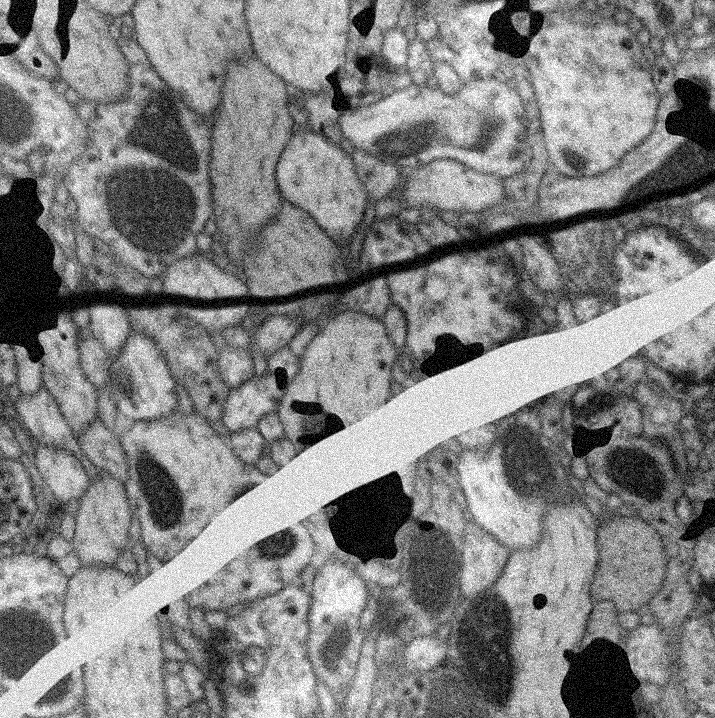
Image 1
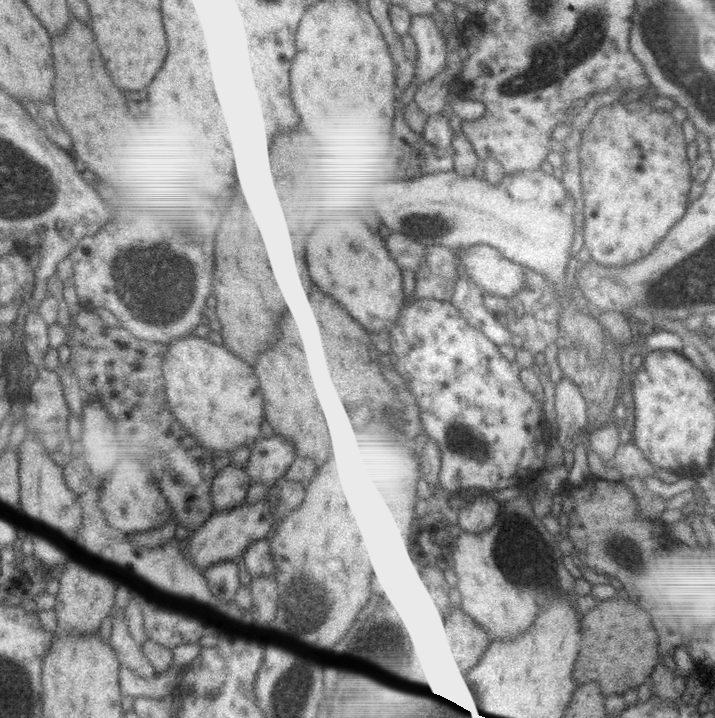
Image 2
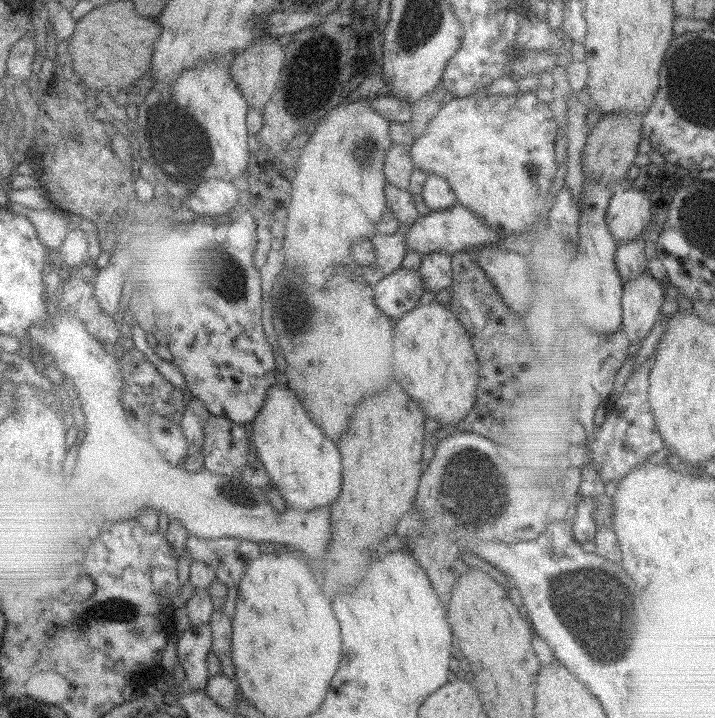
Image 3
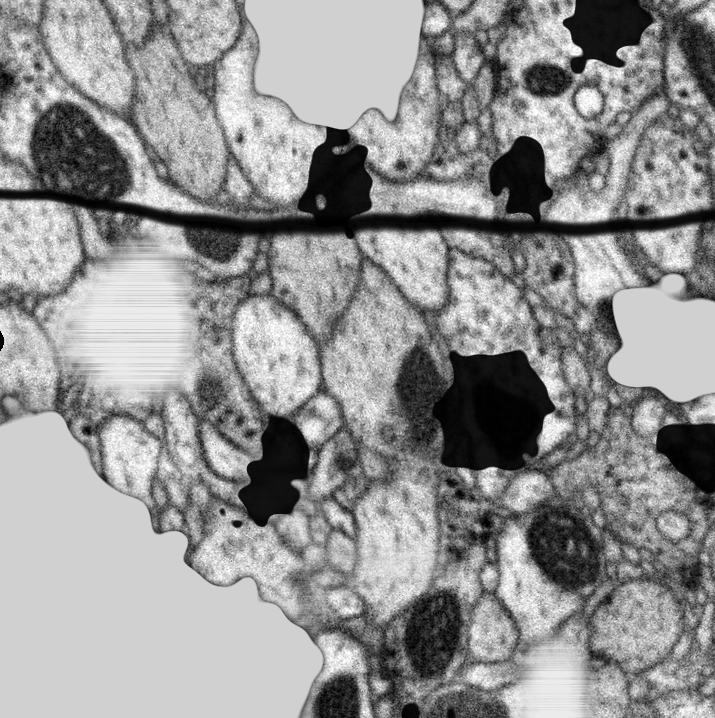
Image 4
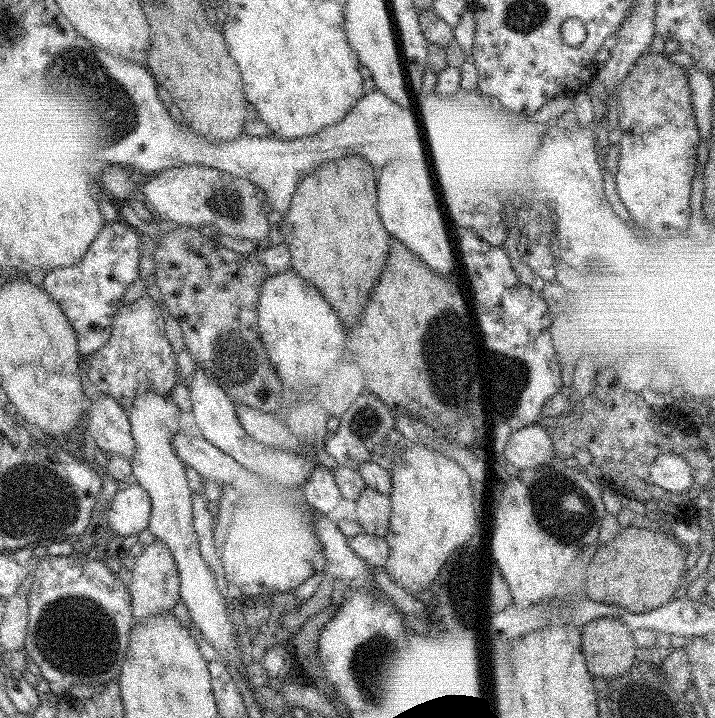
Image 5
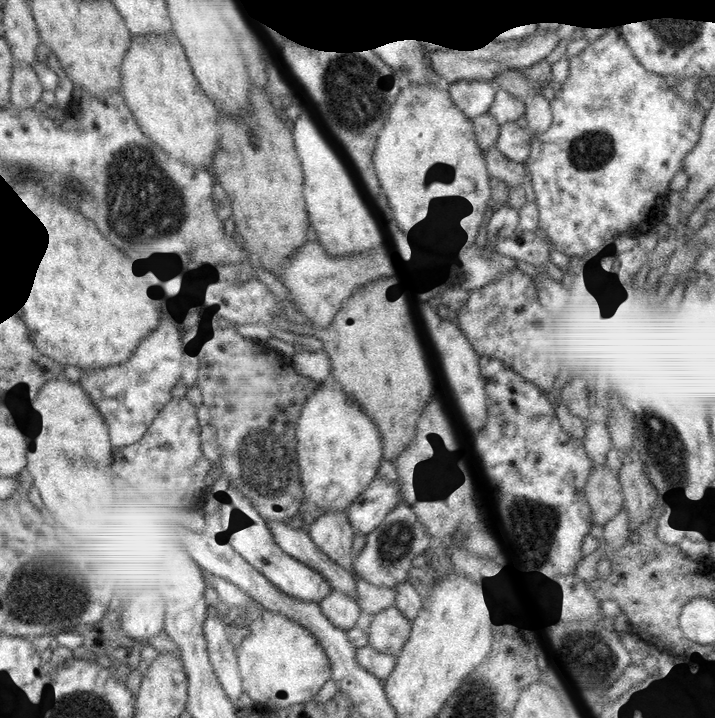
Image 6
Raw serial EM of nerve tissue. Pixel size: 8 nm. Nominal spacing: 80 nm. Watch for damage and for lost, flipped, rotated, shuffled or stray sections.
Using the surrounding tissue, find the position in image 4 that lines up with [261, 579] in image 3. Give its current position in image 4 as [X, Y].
[414, 136]

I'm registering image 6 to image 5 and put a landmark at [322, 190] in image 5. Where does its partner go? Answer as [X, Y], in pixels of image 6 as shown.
[373, 298]

